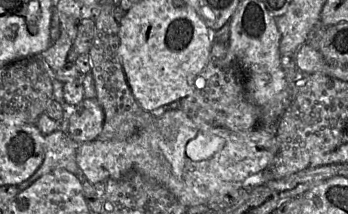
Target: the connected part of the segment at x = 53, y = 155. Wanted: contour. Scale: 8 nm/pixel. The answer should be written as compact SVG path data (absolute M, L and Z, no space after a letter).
M56 130L44 137L44 159L40 167L27 180L18 185L21 190L30 186L43 174L56 168L63 168L78 178L83 178L83 173L76 160L77 144L67 133Z

